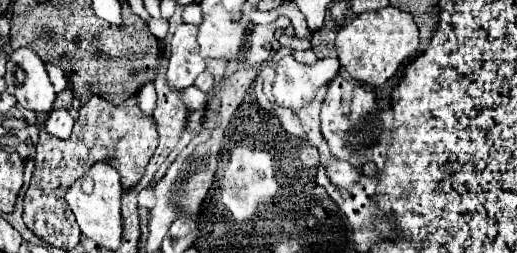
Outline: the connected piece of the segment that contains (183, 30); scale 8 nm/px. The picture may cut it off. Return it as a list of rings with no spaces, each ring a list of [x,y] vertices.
[[[181,24],[171,42],[171,58],[167,66],[167,82],[173,88],[187,88],[193,80],[207,70],[205,58],[197,44],[199,28],[195,24]]]

